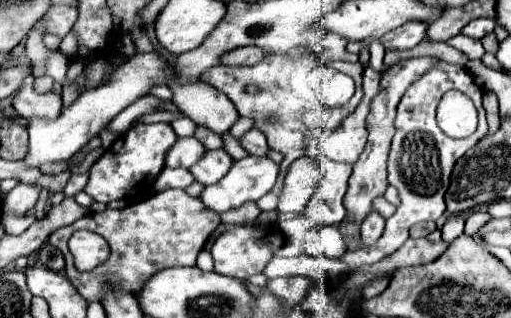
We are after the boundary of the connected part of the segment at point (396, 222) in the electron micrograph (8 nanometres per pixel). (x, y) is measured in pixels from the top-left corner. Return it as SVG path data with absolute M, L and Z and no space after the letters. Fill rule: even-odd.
M439 62L433 70L425 72L417 82L413 82L407 92L403 94L399 108L397 108L397 118L395 118L395 136L391 142L391 152L389 152L389 160L387 160L387 172L389 172L389 184L395 186L399 190L399 198L401 198L401 206L397 208L397 212L387 220L385 232L383 236L371 244L371 246L361 246L353 252L345 252L339 260L329 260L329 258L315 258L309 254L301 254L295 258L273 258L263 274L271 280L271 278L279 278L279 276L311 276L313 280L321 280L321 282L333 282L341 276L345 276L345 272L359 268L363 264L373 264L379 262L381 258L393 254L397 248L401 248L405 244L405 240L409 238L409 228L417 222L427 222L427 220L437 220L443 212L445 212L445 192L449 186L449 176L453 170L453 164L479 140L487 134L487 120L485 120L485 110L481 106L481 96L483 96L483 88L475 82L475 78L463 68L463 66L455 66L455 64L447 64L447 62ZM447 90L461 90L463 94L467 94L473 104L479 110L479 126L477 132L469 138L463 140L455 140L445 136L445 132L441 128L437 128L435 122L435 108L441 100L441 96Z

